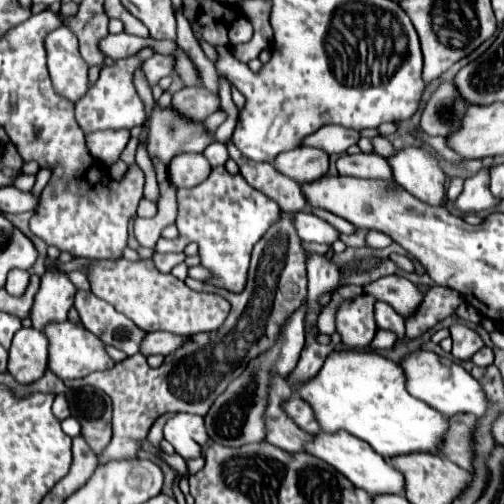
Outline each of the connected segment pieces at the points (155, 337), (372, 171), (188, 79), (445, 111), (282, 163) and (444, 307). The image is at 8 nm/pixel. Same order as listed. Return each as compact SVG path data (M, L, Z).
M149 332L145 340L141 340L141 354L151 356L151 354L171 354L183 344L185 336L175 336L171 332Z
M343 154L337 160L337 170L341 176L353 178L393 178L387 160L377 154Z
M177 50L175 56L177 56L177 58L175 58L175 72L183 78L185 86L195 86L195 84L199 84L199 76L197 76L197 70L195 70L193 62L191 62L181 50Z
M443 80L427 100L421 114L421 128L429 136L449 136L457 132L467 114L467 100L459 96L453 80Z
M295 148L289 152L281 152L271 166L283 174L293 178L299 184L319 180L329 168L329 156L317 148Z
M431 286L425 292L425 298L423 298L419 310L415 312L415 316L411 316L405 322L407 338L417 338L417 336L425 334L427 330L431 330L437 322L445 320L447 316L453 316L461 302L463 302L461 294L453 292L453 288Z

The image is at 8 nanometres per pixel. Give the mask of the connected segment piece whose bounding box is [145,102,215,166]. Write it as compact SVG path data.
M157 102L149 118L149 134L145 148L151 158L167 166L177 154L203 152L215 140L215 132L207 130L203 122L181 116L171 104L161 108Z

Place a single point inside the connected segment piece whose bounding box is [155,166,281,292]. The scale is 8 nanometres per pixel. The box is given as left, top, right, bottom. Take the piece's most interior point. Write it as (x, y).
(224, 215)

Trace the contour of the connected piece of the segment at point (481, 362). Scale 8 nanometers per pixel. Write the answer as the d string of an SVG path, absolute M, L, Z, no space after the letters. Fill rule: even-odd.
M481 348L479 352L475 352L471 356L471 362L475 366L489 366L489 364L493 364L493 350L491 348Z

